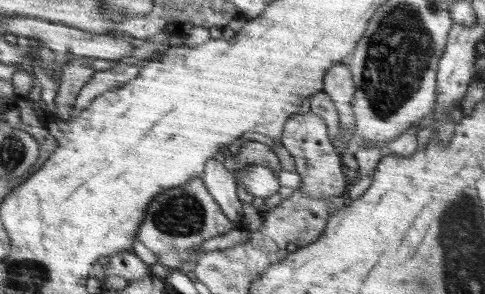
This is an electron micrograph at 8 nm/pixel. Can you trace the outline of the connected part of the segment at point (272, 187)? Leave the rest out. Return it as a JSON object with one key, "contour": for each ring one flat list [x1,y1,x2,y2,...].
{"contour":[[251,164,249,168,240,167,234,171,236,184,242,183,252,195,268,198,278,192,280,184,272,170,266,170,265,165]]}

